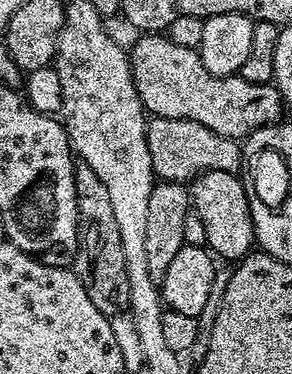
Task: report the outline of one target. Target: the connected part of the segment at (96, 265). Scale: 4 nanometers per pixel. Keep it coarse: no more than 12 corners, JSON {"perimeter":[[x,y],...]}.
{"perimeter":[[75,165],[76,264],[106,317],[128,308],[122,238],[106,186]]}

